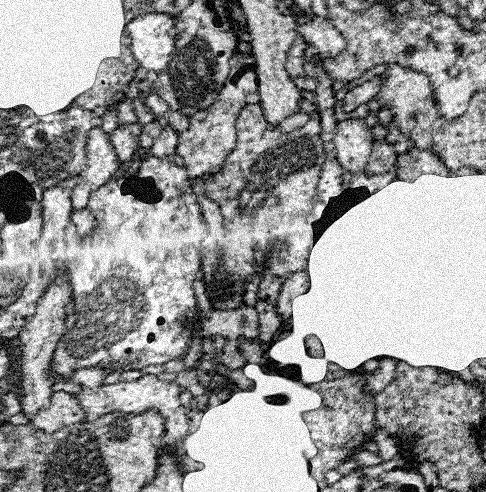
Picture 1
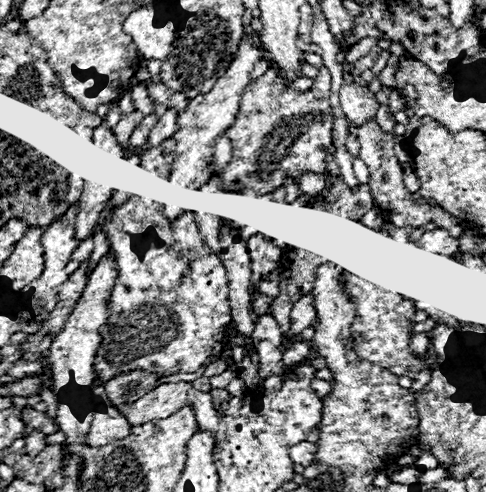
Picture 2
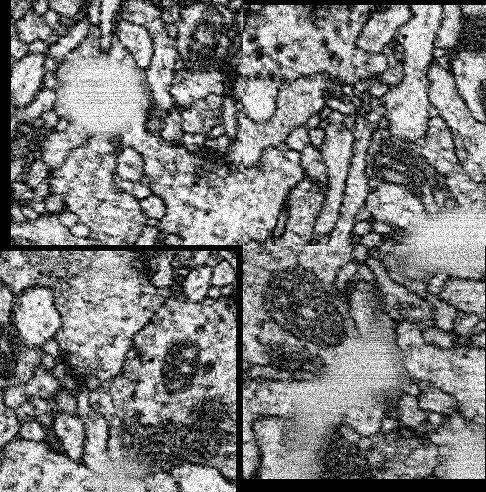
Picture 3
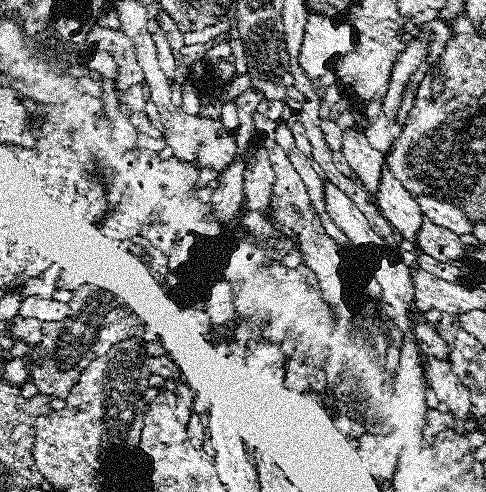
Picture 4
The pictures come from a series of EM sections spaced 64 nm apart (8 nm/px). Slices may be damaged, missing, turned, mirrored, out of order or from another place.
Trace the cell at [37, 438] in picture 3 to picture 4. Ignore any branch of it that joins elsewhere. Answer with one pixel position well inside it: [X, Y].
[301, 140]

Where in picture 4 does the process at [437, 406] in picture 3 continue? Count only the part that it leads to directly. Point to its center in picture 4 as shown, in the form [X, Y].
[435, 422]

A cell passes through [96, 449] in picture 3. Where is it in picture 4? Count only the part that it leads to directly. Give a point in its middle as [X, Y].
[366, 163]

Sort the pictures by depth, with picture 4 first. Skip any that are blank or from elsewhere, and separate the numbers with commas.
4, 2, 1, 3

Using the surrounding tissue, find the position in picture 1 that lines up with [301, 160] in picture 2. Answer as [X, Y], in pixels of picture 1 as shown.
[285, 191]

